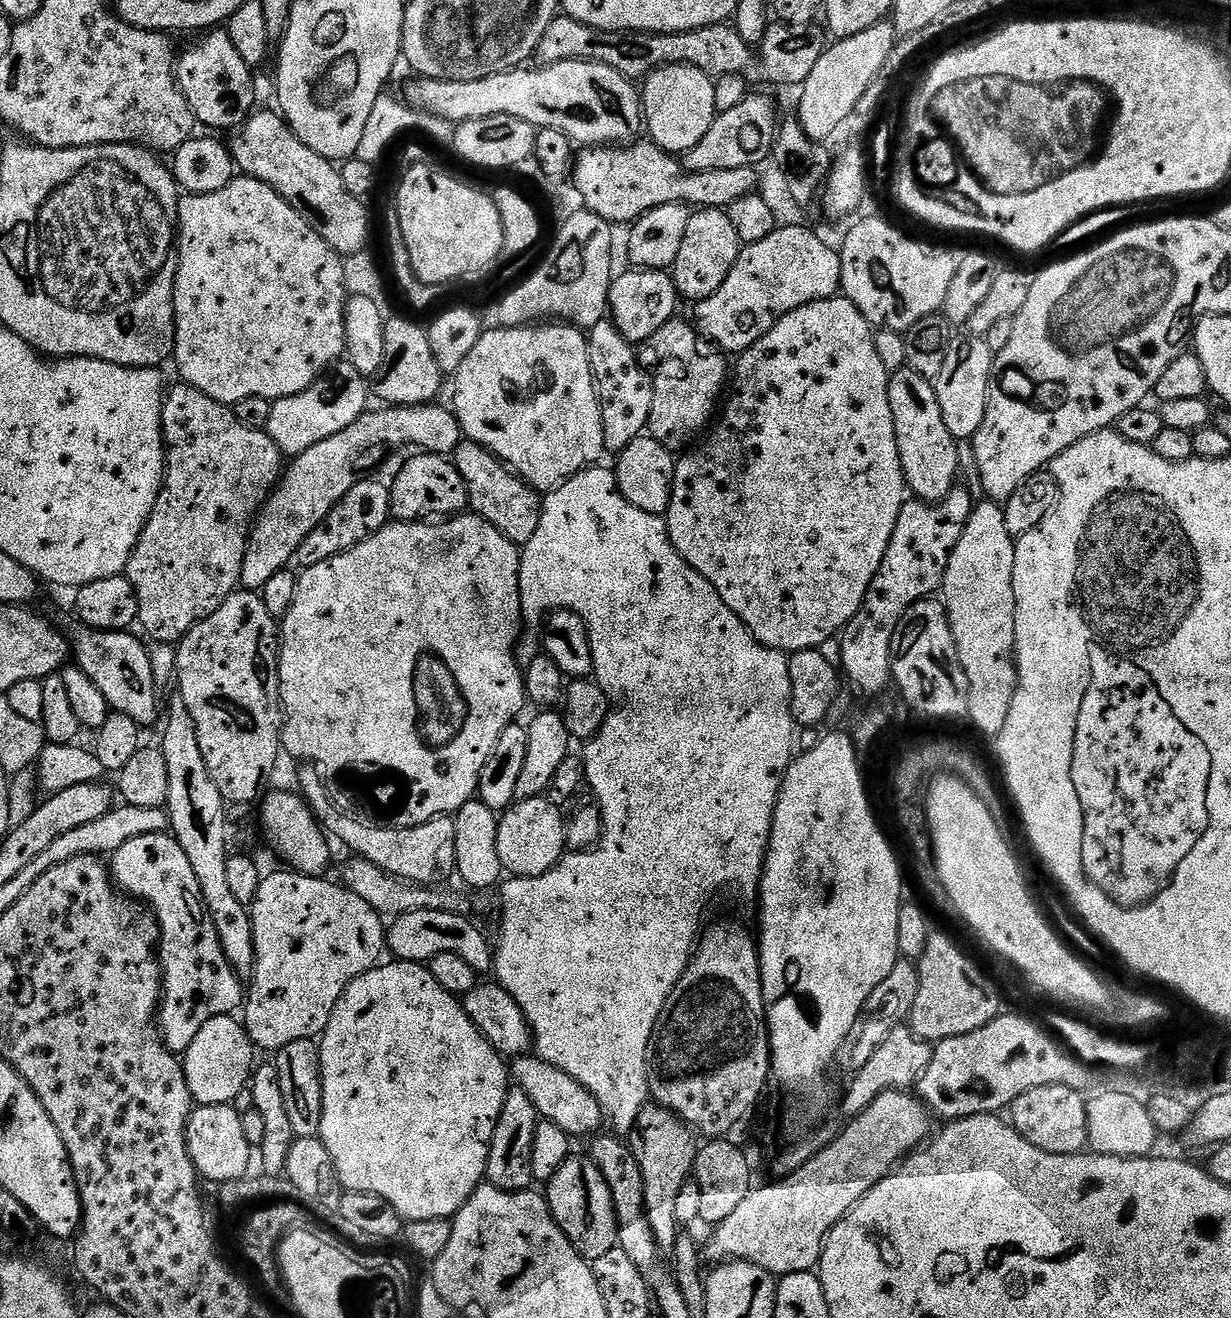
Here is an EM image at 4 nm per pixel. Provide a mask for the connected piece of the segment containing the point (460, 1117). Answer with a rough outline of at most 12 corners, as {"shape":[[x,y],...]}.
{"shape":[[423,963],[319,1037],[347,1191],[451,1220],[485,1183],[505,1057]]}

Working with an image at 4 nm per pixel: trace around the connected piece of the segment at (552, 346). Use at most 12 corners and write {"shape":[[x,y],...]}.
{"shape":[[484,330],[461,433],[541,494],[605,455],[588,337]]}

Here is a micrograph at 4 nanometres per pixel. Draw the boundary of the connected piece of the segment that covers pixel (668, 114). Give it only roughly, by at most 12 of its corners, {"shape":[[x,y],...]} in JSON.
{"shape":[[651,72],[642,120],[669,154],[698,146],[718,115],[713,77]]}

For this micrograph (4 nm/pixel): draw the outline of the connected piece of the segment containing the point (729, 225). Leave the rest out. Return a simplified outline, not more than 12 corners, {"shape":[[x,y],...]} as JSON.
{"shape":[[719,208],[693,211],[670,269],[681,301],[710,298],[742,245]]}

